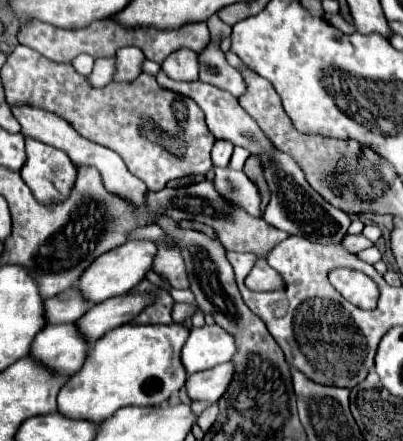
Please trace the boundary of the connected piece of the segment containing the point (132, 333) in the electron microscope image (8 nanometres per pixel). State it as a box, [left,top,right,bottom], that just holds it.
[57,324,189,422]

